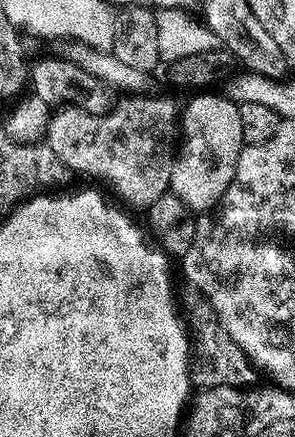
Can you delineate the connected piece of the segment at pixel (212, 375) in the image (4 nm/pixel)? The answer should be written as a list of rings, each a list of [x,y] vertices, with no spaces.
[[[185,284],[178,293],[178,301],[182,306],[182,316],[188,326],[190,338],[190,356],[188,358],[188,375],[197,390],[223,385],[252,387],[257,384],[257,370],[248,356],[240,350],[238,343],[226,335],[214,307],[193,285]]]

